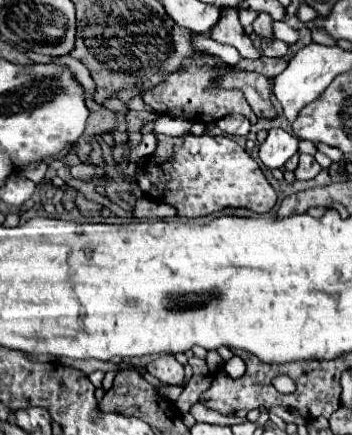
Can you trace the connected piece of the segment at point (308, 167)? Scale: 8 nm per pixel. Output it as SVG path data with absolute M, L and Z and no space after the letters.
M300 154L300 164L298 164L298 168L296 168L296 178L298 180L310 180L310 178L314 178L318 172L320 172L322 168L320 168L320 164L314 160L314 156L310 156L310 154Z

